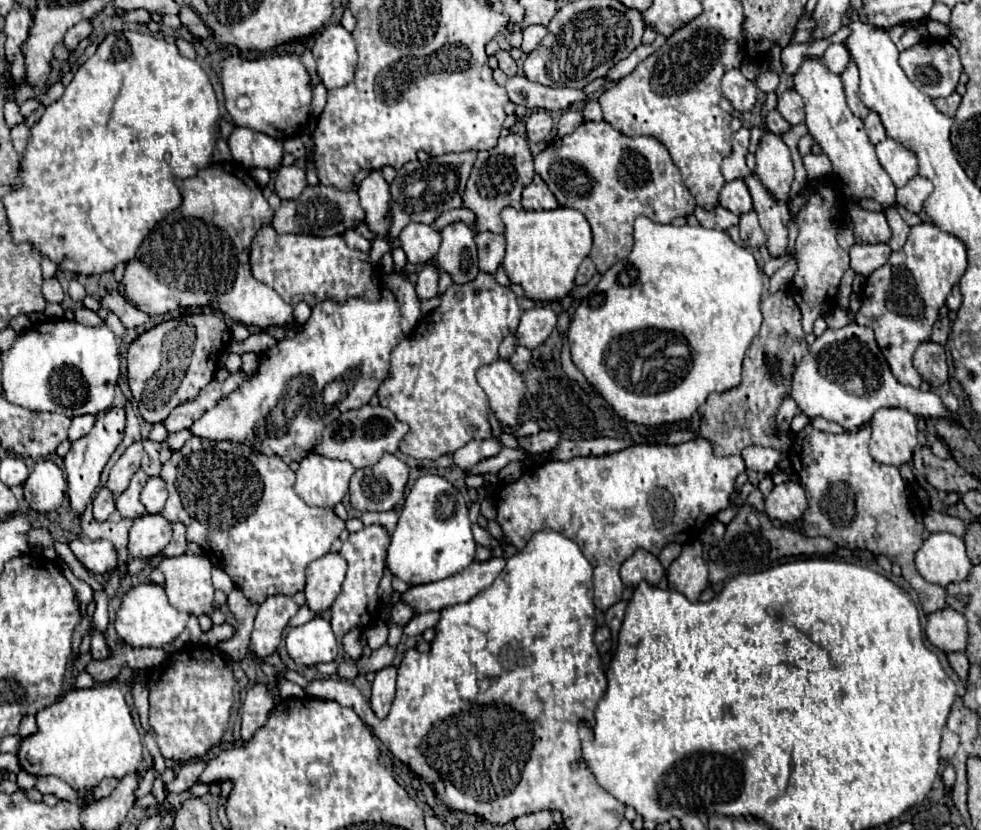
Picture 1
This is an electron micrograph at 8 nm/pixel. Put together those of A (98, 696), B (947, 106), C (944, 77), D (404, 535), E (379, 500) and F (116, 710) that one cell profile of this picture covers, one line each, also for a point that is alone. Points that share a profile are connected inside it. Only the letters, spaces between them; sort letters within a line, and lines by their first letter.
A F
B
C
D
E

